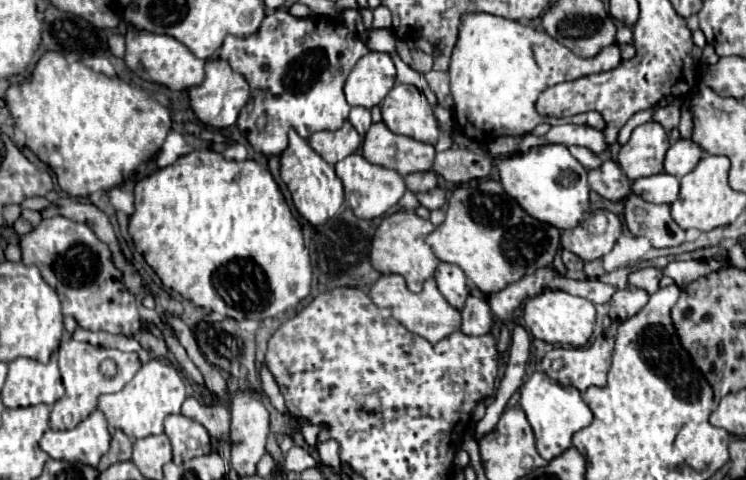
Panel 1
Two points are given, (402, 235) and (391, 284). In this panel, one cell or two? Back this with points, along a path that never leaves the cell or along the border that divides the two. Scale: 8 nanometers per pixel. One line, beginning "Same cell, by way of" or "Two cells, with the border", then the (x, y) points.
Two cells, with the border (377, 275), (390, 275), (393, 273), (402, 275), (409, 291), (413, 293), (420, 293), (423, 290), (424, 282), (432, 278)

